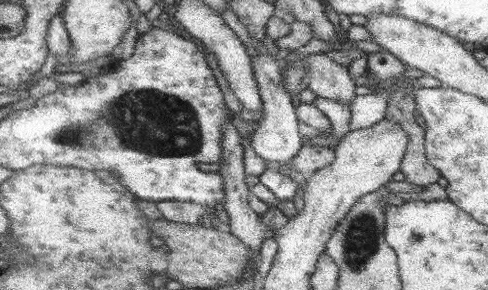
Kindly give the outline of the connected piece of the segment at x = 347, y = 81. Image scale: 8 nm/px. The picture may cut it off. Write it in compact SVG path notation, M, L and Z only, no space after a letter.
M323 53L310 54L305 58L308 68L307 87L316 96L337 100L344 106L355 102L356 84L348 68L328 59Z

